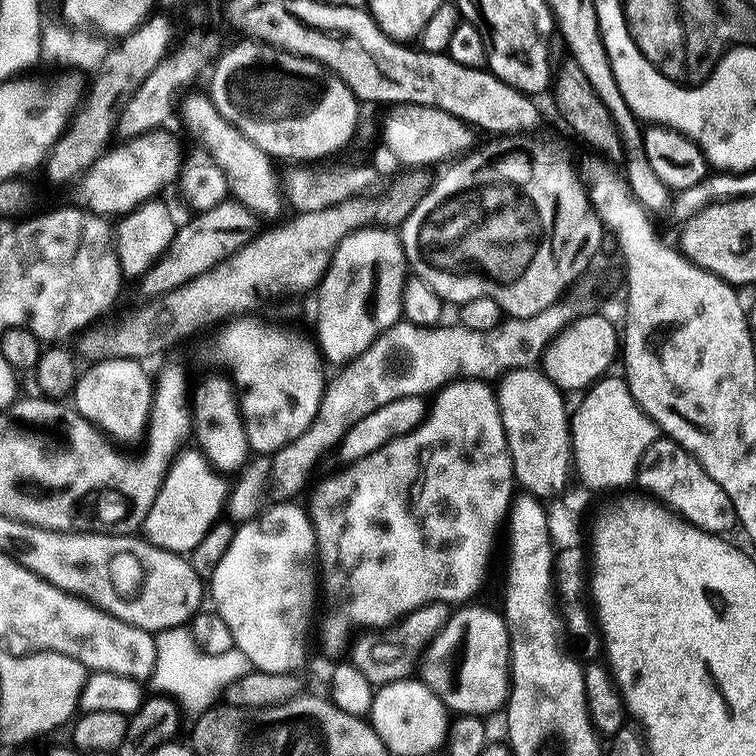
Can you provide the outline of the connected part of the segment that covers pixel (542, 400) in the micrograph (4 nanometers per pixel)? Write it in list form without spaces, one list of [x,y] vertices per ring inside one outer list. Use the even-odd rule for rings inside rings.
[[[536,366],[511,368],[499,377],[498,383],[494,391],[504,433],[508,435],[515,483],[537,498],[563,493],[568,470],[570,474],[570,412],[564,409],[565,393]]]

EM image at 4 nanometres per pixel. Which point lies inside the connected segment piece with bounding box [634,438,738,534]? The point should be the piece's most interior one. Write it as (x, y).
(667, 470)

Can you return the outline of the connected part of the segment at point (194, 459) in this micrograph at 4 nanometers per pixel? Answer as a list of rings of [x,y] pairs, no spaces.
[[[199,450],[181,451],[168,468],[162,486],[142,525],[143,539],[167,552],[190,554],[198,542],[221,519],[226,508],[230,484],[209,464]]]

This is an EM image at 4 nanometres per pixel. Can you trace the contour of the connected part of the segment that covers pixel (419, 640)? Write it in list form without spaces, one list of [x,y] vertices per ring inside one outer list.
[[[434,602],[422,606],[400,623],[395,625],[396,637],[393,640],[380,640],[372,644],[371,635],[364,637],[358,644],[353,643],[350,648],[350,662],[372,683],[373,686],[393,684],[399,680],[407,680],[417,671],[422,657],[427,652],[432,640],[444,629],[446,622],[452,616],[453,609],[442,602]]]

